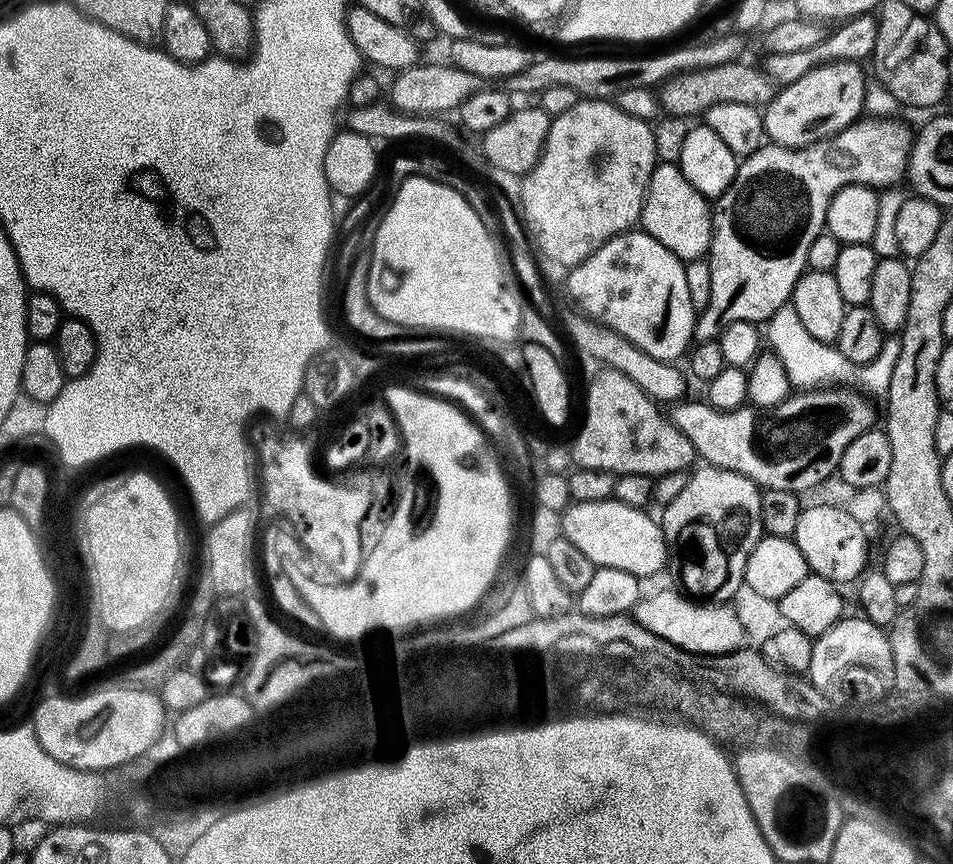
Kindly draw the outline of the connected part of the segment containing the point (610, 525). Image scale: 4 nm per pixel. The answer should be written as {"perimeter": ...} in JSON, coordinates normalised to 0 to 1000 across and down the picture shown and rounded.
{"perimeter":[[[645,576],[600,581],[587,598],[589,601],[587,615],[598,627],[602,627],[602,632],[607,632],[607,637],[611,637],[611,641],[615,641],[615,646],[619,646],[619,650],[623,650],[626,657],[647,657],[657,660],[666,667],[679,669],[679,667],[686,666],[687,662],[698,661],[701,633],[697,630],[696,610],[689,603],[687,606],[678,594],[680,593],[676,588],[657,584]]]}

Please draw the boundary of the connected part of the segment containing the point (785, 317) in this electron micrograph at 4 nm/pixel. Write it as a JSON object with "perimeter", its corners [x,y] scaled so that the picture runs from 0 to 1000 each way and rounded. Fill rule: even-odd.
{"perimeter":[[[824,354],[804,373],[804,398],[810,409],[825,424],[825,433],[829,438],[832,450],[859,450],[866,447],[897,447],[903,455],[912,459],[931,459],[934,447],[934,433],[938,428],[938,419],[942,419],[944,395],[940,391],[929,392],[921,414],[911,421],[897,421],[882,410],[880,403],[863,396],[842,377],[834,355]]]}

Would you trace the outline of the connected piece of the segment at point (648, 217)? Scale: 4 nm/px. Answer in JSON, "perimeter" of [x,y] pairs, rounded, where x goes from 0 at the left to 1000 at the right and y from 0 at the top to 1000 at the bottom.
{"perimeter":[[[689,189],[676,226],[669,259],[675,267],[695,280],[703,294],[719,303],[742,297],[743,288],[747,285],[747,241],[744,228],[724,215],[712,190]]]}

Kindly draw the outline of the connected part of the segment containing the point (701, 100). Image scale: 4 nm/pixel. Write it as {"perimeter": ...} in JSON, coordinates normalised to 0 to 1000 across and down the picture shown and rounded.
{"perimeter":[[[767,69],[758,76],[745,76],[737,81],[724,81],[704,88],[702,93],[692,98],[690,110],[694,126],[703,134],[720,134],[723,137],[738,135],[749,123],[773,120],[801,126],[809,118],[816,102],[802,83],[801,78],[781,74],[776,69]]]}

